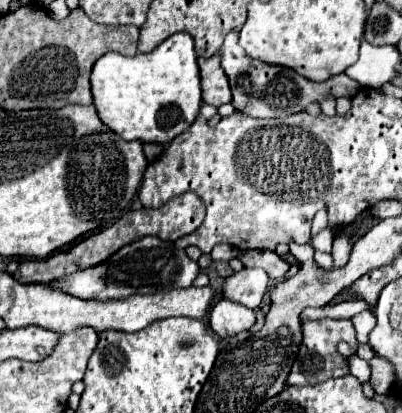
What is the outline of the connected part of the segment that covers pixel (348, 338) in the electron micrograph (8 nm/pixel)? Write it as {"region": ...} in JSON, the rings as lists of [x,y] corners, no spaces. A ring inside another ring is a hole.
{"region":[[[323,318],[323,320],[313,320],[313,322],[303,322],[303,342],[299,348],[299,354],[293,362],[293,368],[287,378],[287,386],[309,386],[323,382],[327,378],[339,378],[349,372],[347,360],[337,352],[337,344],[345,340],[347,344],[355,344],[355,330],[351,320],[333,320],[333,318]]]}

